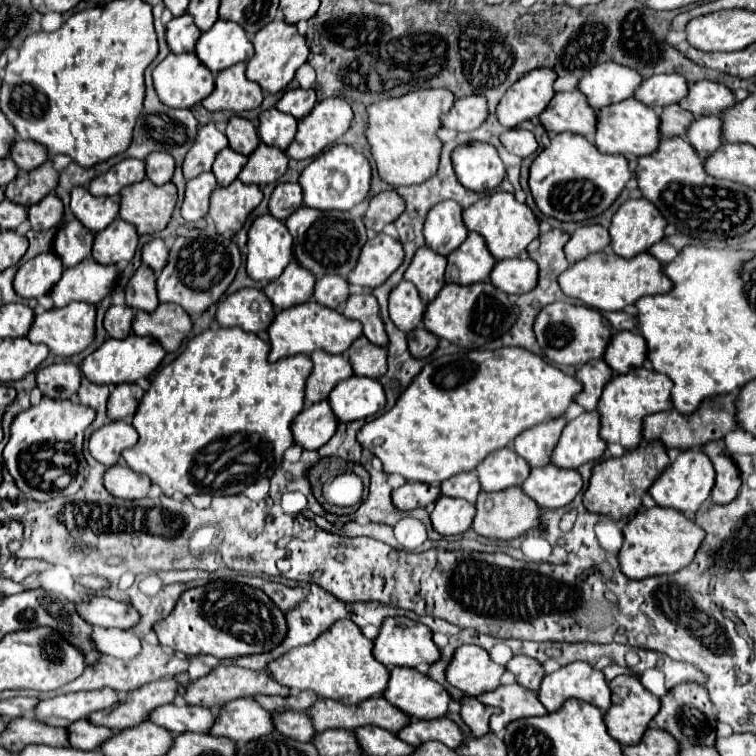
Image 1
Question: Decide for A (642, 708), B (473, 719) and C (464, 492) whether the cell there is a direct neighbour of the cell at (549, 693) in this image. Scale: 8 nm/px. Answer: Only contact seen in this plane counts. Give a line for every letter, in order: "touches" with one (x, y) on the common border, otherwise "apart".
A: touches (610, 696)
B: apart
C: apart

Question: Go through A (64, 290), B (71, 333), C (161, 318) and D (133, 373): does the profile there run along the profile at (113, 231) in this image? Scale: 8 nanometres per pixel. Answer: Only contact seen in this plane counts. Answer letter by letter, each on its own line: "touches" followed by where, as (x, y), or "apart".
A: touches (103, 264)
B: apart
C: apart
D: apart

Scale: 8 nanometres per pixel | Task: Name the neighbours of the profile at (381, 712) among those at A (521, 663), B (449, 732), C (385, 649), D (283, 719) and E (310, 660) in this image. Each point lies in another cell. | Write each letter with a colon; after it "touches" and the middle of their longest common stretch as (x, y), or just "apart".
A: apart
B: touches (404, 726)
C: apart
D: touches (310, 721)
E: touches (349, 704)

